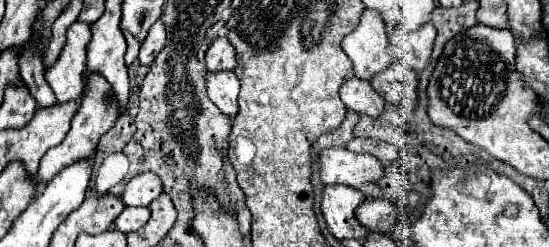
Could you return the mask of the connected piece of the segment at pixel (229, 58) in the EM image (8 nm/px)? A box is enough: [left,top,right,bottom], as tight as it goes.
[206,38,236,72]

